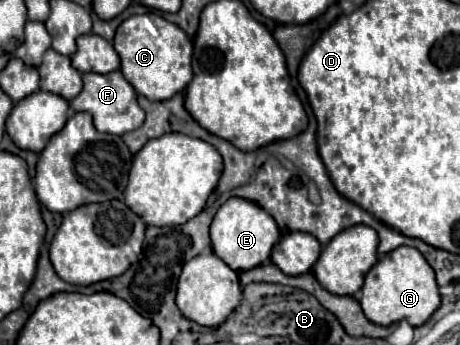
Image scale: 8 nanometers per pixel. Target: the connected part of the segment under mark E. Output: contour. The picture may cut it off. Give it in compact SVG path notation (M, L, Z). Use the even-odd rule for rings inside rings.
M232 197L214 215L214 221L212 221L212 227L210 227L210 237L212 237L214 253L230 269L246 271L246 269L254 269L254 265L260 265L266 259L270 259L272 247L280 239L280 229L276 225L276 221L262 207L258 207L252 201Z

